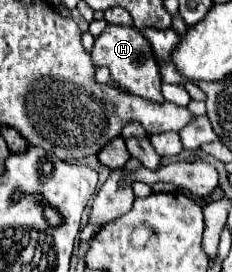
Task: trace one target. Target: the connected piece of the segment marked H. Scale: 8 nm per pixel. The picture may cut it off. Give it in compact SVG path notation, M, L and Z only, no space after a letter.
M108 25L102 31L102 35L94 41L92 61L96 63L96 67L108 67L112 79L128 93L134 93L148 101L158 101L158 103L164 101L160 91L162 77L160 77L158 63L154 61L154 51L150 49L150 43L146 43L146 37L142 37L142 33L136 31L134 27Z

